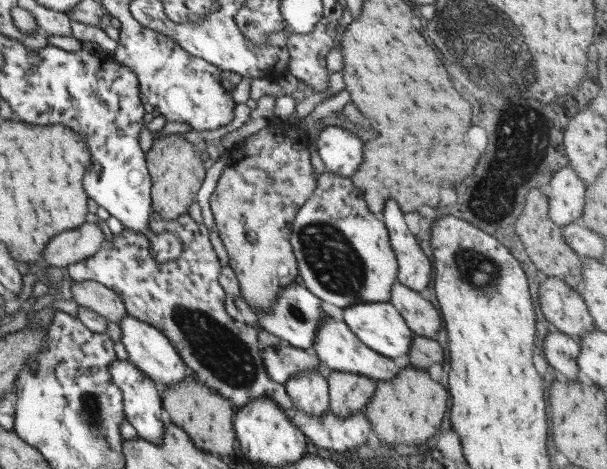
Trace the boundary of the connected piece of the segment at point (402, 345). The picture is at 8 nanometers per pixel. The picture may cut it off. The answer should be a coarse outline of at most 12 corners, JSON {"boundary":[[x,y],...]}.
{"boundary":[[388,301],[350,304],[342,320],[360,342],[391,359],[413,333]]}

